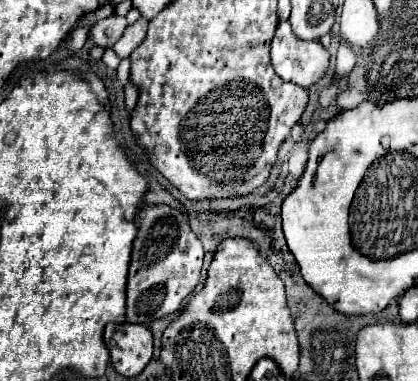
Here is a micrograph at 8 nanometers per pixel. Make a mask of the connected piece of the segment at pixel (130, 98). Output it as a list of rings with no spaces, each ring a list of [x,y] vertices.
[[[128,82],[125,85],[124,93],[125,93],[126,112],[130,114],[135,108],[137,103],[138,89],[133,83]]]

